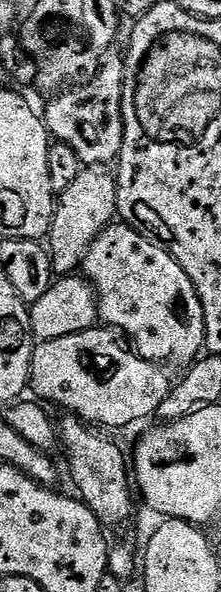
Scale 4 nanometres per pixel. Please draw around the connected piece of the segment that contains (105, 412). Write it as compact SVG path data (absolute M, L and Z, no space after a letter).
M95 327L76 335L64 335L64 339L38 341L30 364L29 388L32 393L34 389L35 398L51 401L91 426L122 429L145 417L153 418L160 403L168 399L172 377L170 381L162 369L165 368L161 364L145 361L117 329Z

